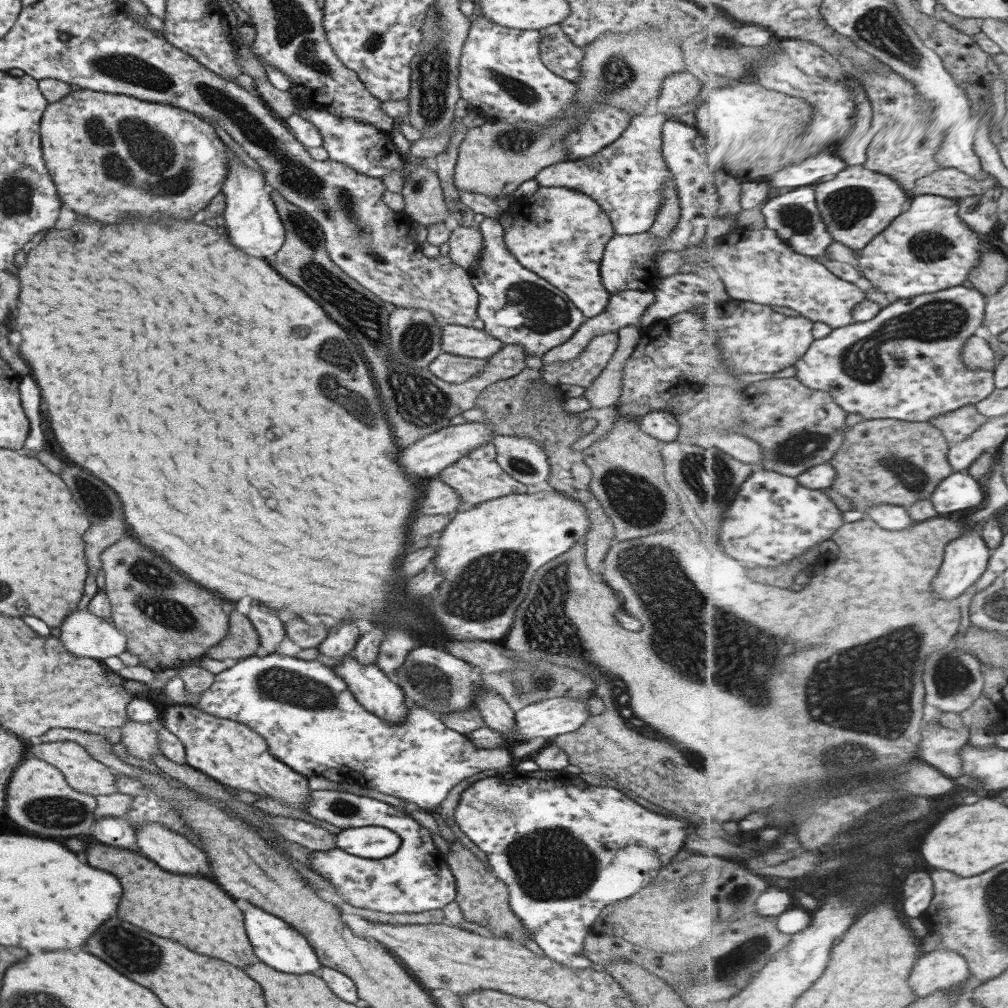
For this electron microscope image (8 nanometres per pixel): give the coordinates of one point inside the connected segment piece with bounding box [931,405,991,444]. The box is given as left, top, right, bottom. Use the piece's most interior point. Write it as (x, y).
(958, 426)

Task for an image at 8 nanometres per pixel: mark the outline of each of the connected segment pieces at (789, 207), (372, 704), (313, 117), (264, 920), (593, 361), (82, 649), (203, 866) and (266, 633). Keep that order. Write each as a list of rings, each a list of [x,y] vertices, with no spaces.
[[[817,184],[771,196],[763,206],[763,213],[767,218],[767,226],[777,230],[778,234],[796,249],[796,252],[814,257],[821,263],[829,256],[829,248],[836,240],[833,233],[829,231],[829,225],[826,224],[819,207]]]
[[[351,654],[345,656],[336,666],[333,666],[333,671],[348,685],[350,692],[354,698],[368,712],[377,714],[380,718],[397,725],[401,723],[407,715],[408,703],[405,698],[404,691],[390,678],[377,664],[361,665],[357,658]]]
[[[312,106],[305,108],[302,115],[318,129],[323,140],[323,147],[329,152],[330,160],[344,163],[356,172],[382,180],[384,175],[392,171],[402,173],[403,178],[406,178],[409,173],[410,165],[403,166],[402,153],[391,139],[390,131],[382,132],[367,121],[354,120],[349,116],[334,116],[332,112],[318,110]]]
[[[250,906],[246,912],[246,932],[250,938],[250,944],[254,946],[254,954],[267,964],[280,972],[286,974],[305,975],[318,974],[323,967],[316,951],[310,943],[296,929],[293,929],[285,920],[267,913],[262,909]]]
[[[617,332],[595,336],[576,358],[566,362],[544,364],[541,378],[554,387],[572,386],[588,390],[593,380],[607,367],[619,343]]]
[[[76,609],[60,626],[60,642],[79,657],[102,662],[126,651],[127,636],[113,623],[87,609]]]
[[[145,822],[136,828],[139,853],[154,860],[160,868],[180,874],[212,876],[206,854],[185,836],[166,828],[161,822]]]
[[[254,604],[254,606],[250,606],[248,618],[254,624],[254,628],[258,630],[261,642],[256,655],[266,656],[274,653],[282,638],[286,637],[284,636],[284,626],[278,620],[278,616],[272,610],[262,610],[260,604]]]

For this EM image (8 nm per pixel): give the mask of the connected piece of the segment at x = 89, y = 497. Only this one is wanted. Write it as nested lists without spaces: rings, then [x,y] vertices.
[[[66,466],[62,472],[62,480],[66,482],[66,486],[70,488],[74,500],[78,502],[78,506],[86,512],[86,516],[90,518],[92,526],[90,530],[84,534],[84,542],[86,542],[86,560],[88,560],[88,568],[92,572],[98,572],[101,569],[100,556],[102,550],[106,550],[108,546],[112,546],[114,542],[119,541],[126,532],[126,524],[124,524],[124,514],[122,514],[122,504],[118,500],[118,496],[112,492],[112,488],[108,488],[106,484],[102,484],[100,480],[96,480],[90,472],[78,468],[78,466]]]

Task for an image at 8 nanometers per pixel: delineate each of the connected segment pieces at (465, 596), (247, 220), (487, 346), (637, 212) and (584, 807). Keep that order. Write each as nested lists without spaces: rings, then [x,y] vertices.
[[[550,490],[536,494],[511,494],[500,496],[494,500],[460,510],[452,515],[451,521],[441,531],[436,542],[436,570],[446,578],[436,590],[436,602],[430,606],[430,614],[434,622],[440,626],[444,634],[455,641],[489,641],[498,643],[502,636],[510,630],[514,622],[516,608],[524,600],[528,592],[528,582],[534,572],[544,564],[564,554],[574,543],[583,542],[585,534],[590,530],[586,509],[580,502]]]
[[[233,150],[229,159],[231,160],[229,173],[221,190],[226,201],[224,220],[226,220],[228,236],[232,244],[244,248],[250,256],[256,258],[274,256],[285,241],[285,226],[271,199],[269,184],[265,183],[262,173],[250,171]]]
[[[460,325],[443,326],[441,347],[444,353],[487,359],[500,351],[503,346],[501,340],[490,336],[484,329]]]
[[[645,112],[631,117],[628,128],[612,143],[592,156],[564,160],[543,168],[536,176],[540,187],[564,187],[586,193],[595,200],[599,207],[609,216],[616,235],[637,235],[650,230],[657,212],[661,207],[663,190],[672,181],[673,176],[662,156],[662,124],[667,116],[662,112]]]
[[[514,770],[502,772],[501,774],[502,776],[494,775],[494,778],[486,777],[477,780],[462,791],[457,807],[453,812],[454,822],[474,844],[486,853],[494,875],[506,883],[512,912],[521,920],[523,927],[531,934],[534,942],[537,942],[538,946],[542,948],[544,954],[552,960],[573,969],[585,969],[595,966],[583,953],[583,944],[585,936],[590,933],[591,925],[600,914],[596,904],[610,904],[610,900],[612,902],[614,900],[624,900],[624,898],[631,897],[639,892],[642,882],[650,882],[654,876],[658,875],[659,869],[665,866],[666,862],[683,847],[682,844],[685,843],[686,839],[684,836],[688,835],[686,834],[686,828],[690,827],[689,822],[684,822],[684,819],[674,818],[674,816],[654,814],[654,812],[627,797],[617,784],[612,784],[612,788],[598,788],[598,786],[588,786],[584,782],[576,784],[576,782],[570,780],[570,776],[562,776],[562,786],[556,786],[556,782],[550,784],[550,780],[546,780],[548,784],[546,784],[546,790],[544,790],[544,780],[536,778],[538,775],[532,774],[532,776],[528,776],[529,773],[514,772]]]

